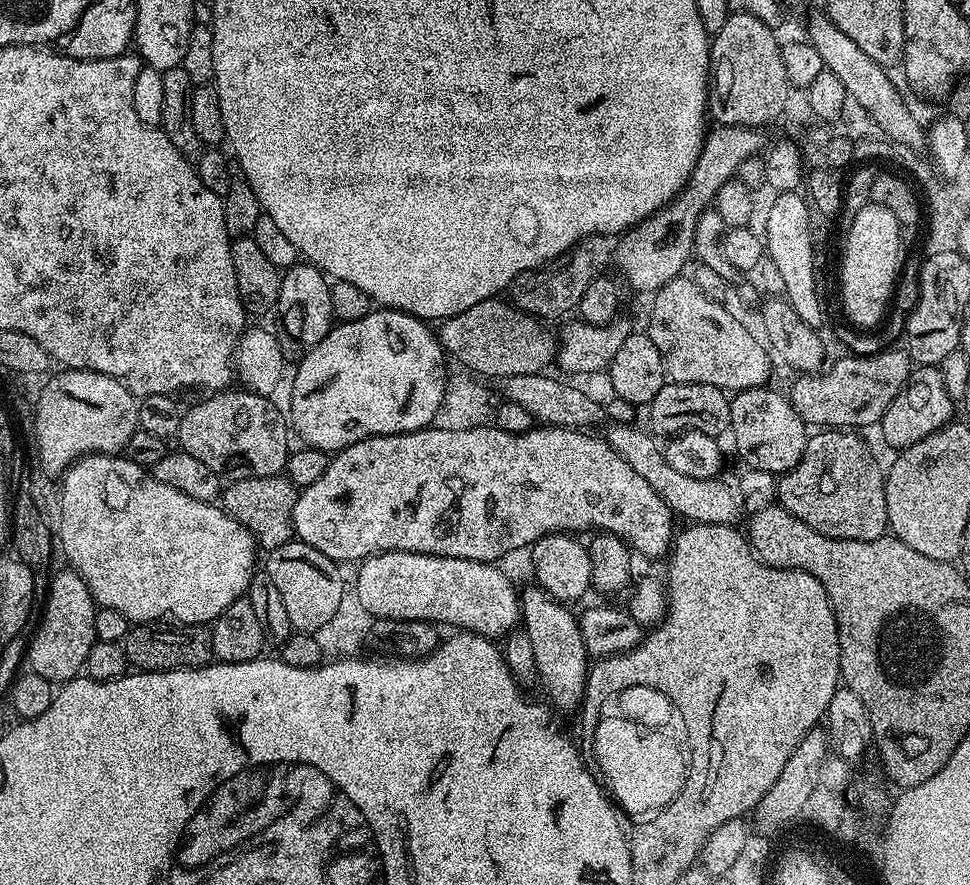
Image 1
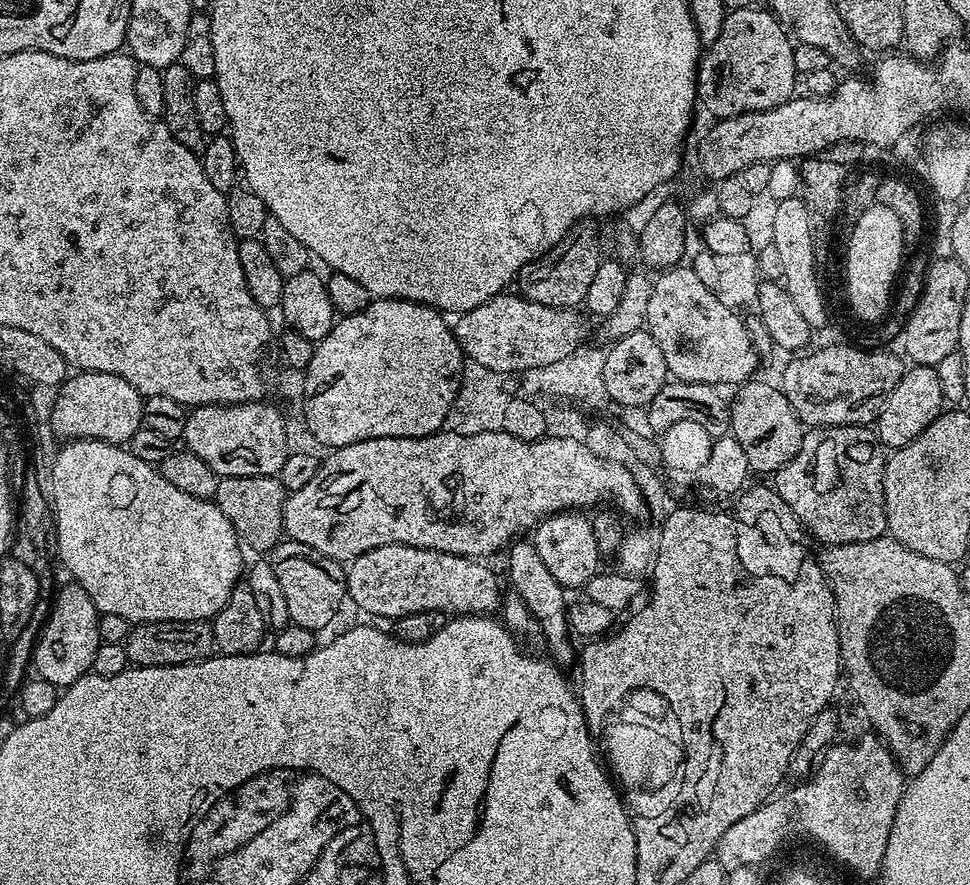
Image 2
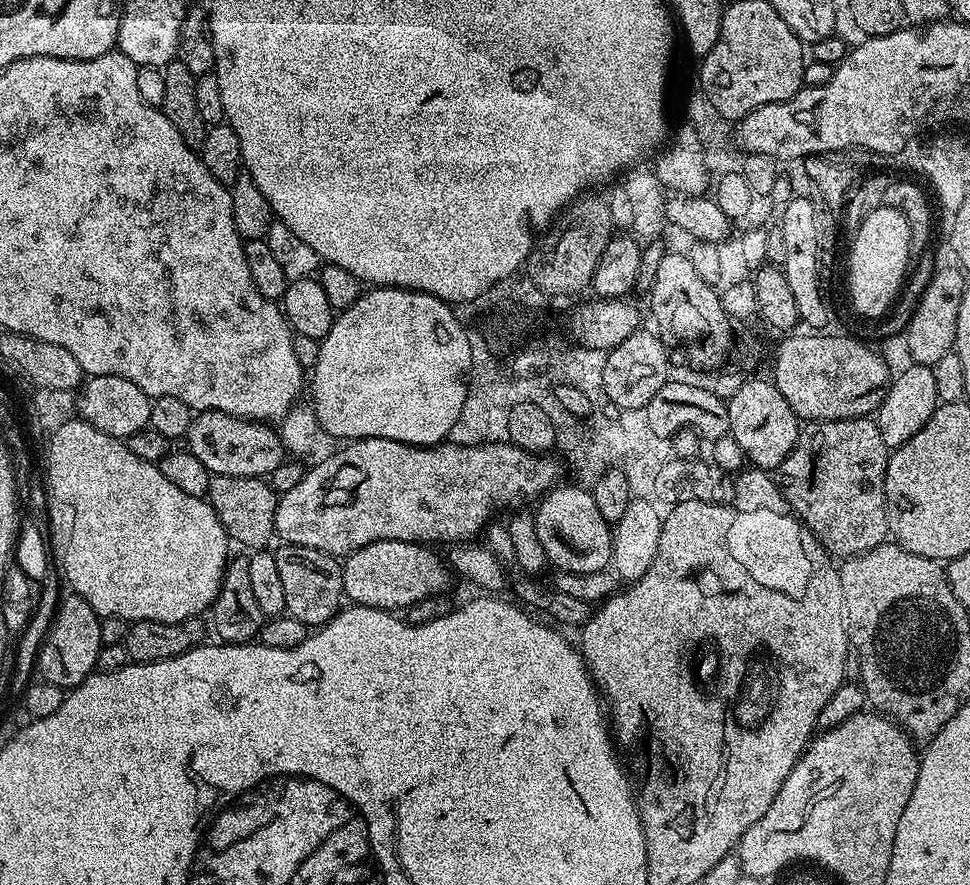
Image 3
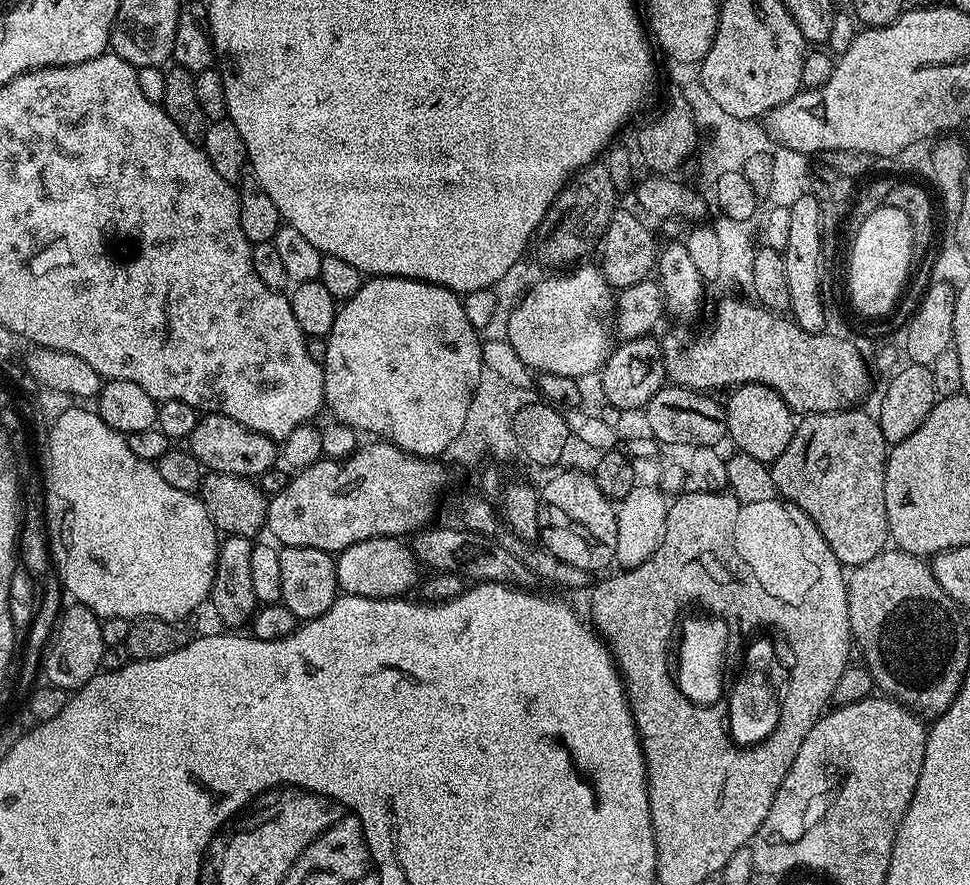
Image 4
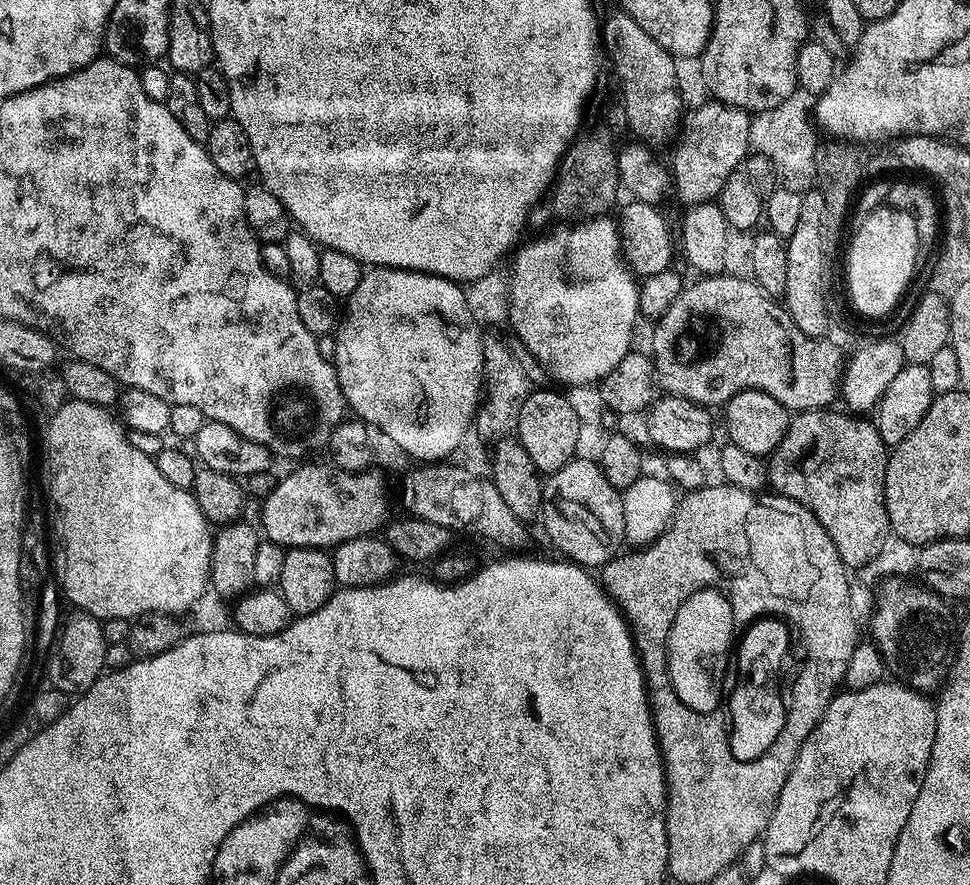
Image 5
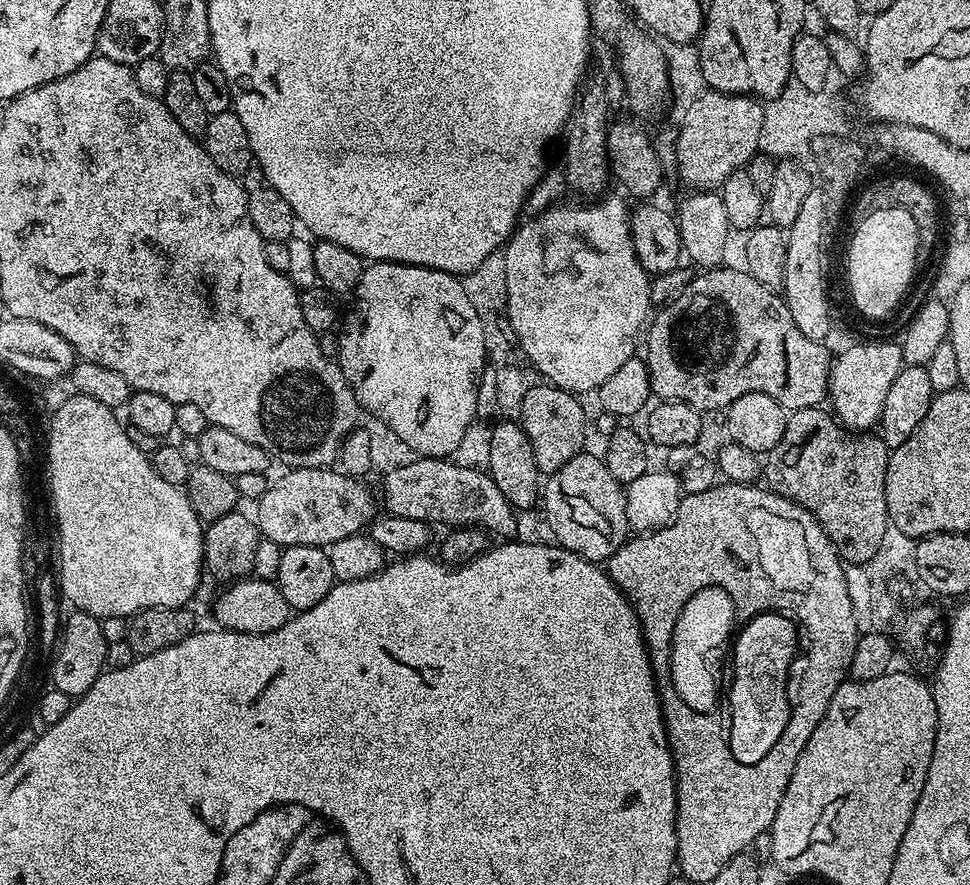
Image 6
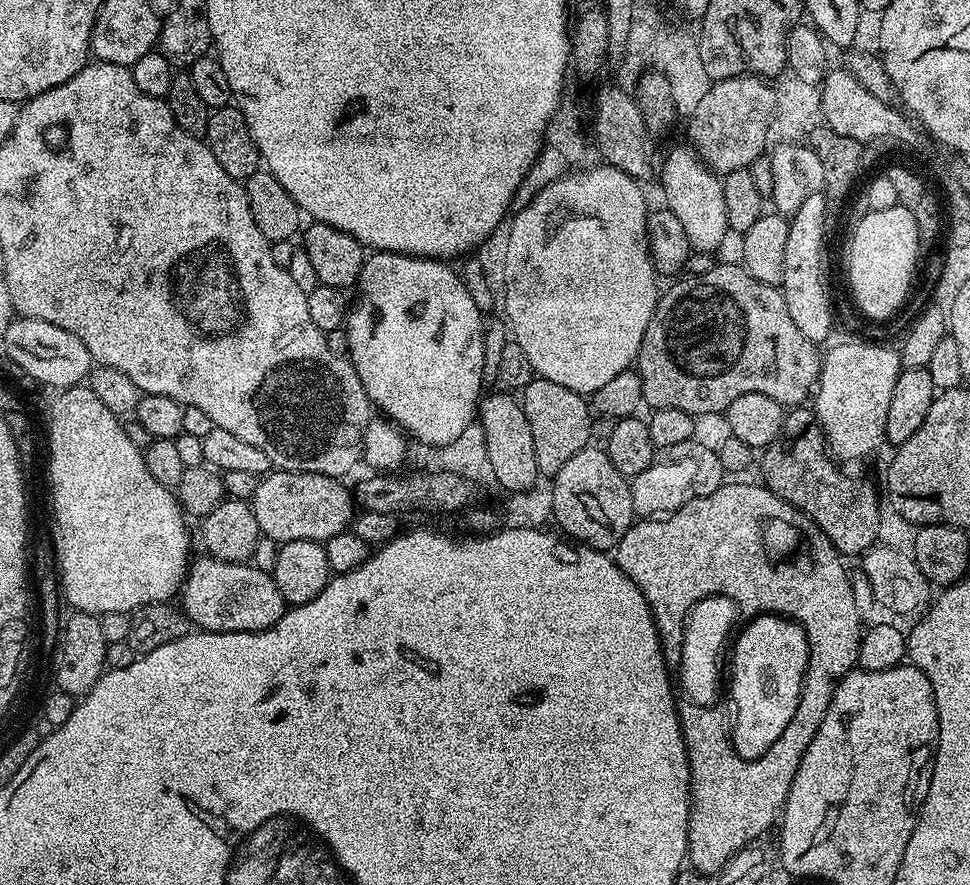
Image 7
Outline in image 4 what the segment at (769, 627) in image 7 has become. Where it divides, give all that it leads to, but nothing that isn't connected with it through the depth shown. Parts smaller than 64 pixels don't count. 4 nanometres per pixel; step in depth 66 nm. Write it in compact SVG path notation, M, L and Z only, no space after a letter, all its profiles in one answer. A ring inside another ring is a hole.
M755 637L747 643L742 670L726 698L728 726L732 741L739 747L760 744L774 731L780 717L780 698L774 690L770 674L776 650L766 638Z

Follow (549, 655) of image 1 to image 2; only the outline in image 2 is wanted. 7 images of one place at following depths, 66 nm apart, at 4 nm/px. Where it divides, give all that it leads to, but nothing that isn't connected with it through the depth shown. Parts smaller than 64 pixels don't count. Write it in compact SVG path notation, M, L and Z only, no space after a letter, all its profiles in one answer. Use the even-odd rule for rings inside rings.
M520 538L515 541L507 549L508 555L508 584L516 589L521 595L523 602L529 608L533 621L539 626L540 632L544 635L544 640L548 643L551 659L561 666L567 666L573 663L574 648L572 652L572 644L570 639L570 629L567 620L566 590L558 581L550 574L550 570L546 570L546 562L542 562L542 558L538 558L538 550L532 545L531 539Z

